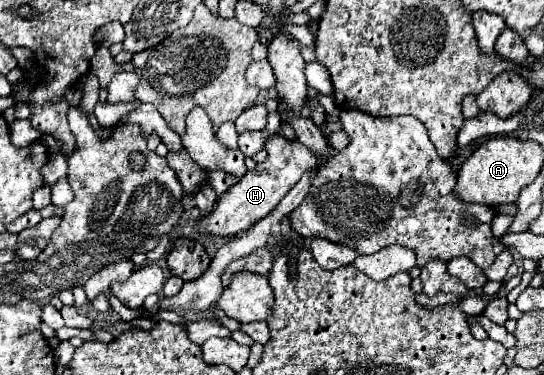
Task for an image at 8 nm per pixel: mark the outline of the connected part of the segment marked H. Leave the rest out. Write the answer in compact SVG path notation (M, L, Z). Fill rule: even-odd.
M281 132L265 140L265 150L267 150L265 162L257 164L235 186L231 186L225 194L219 196L215 210L199 222L201 232L217 236L237 236L239 232L251 228L257 220L267 216L307 170L315 170L321 164L321 158L315 152L311 152L299 140L287 140Z

